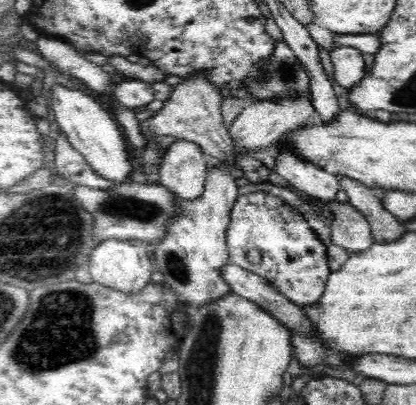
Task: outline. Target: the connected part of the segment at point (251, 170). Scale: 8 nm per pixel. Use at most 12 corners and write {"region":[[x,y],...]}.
{"region":[[204,73],[173,86],[143,136],[194,142],[210,160],[269,182],[259,160],[239,156],[222,94]]}

